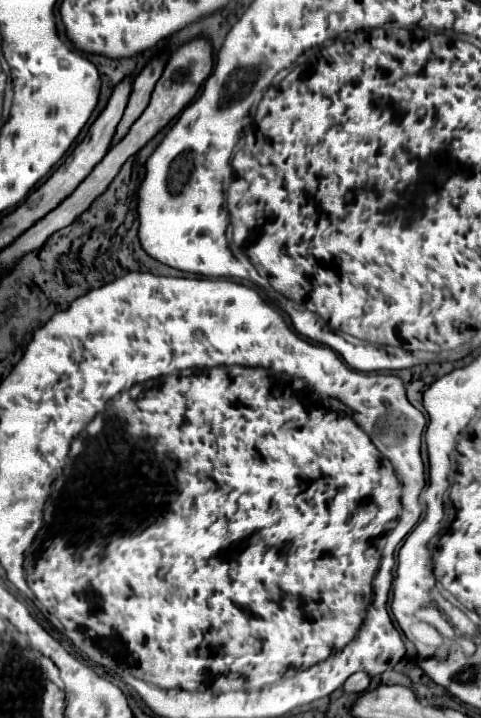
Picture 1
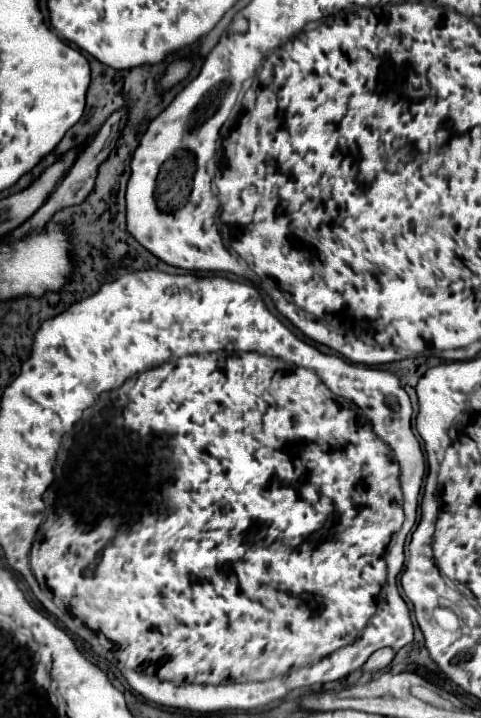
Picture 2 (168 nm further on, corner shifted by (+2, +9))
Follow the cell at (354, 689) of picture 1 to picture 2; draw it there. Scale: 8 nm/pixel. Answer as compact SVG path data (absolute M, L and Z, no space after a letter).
M378 649L376 653L372 653L372 657L368 659L368 665L364 665L362 671L376 671L376 669L384 669L390 665L390 661L394 659L394 651L392 649Z

